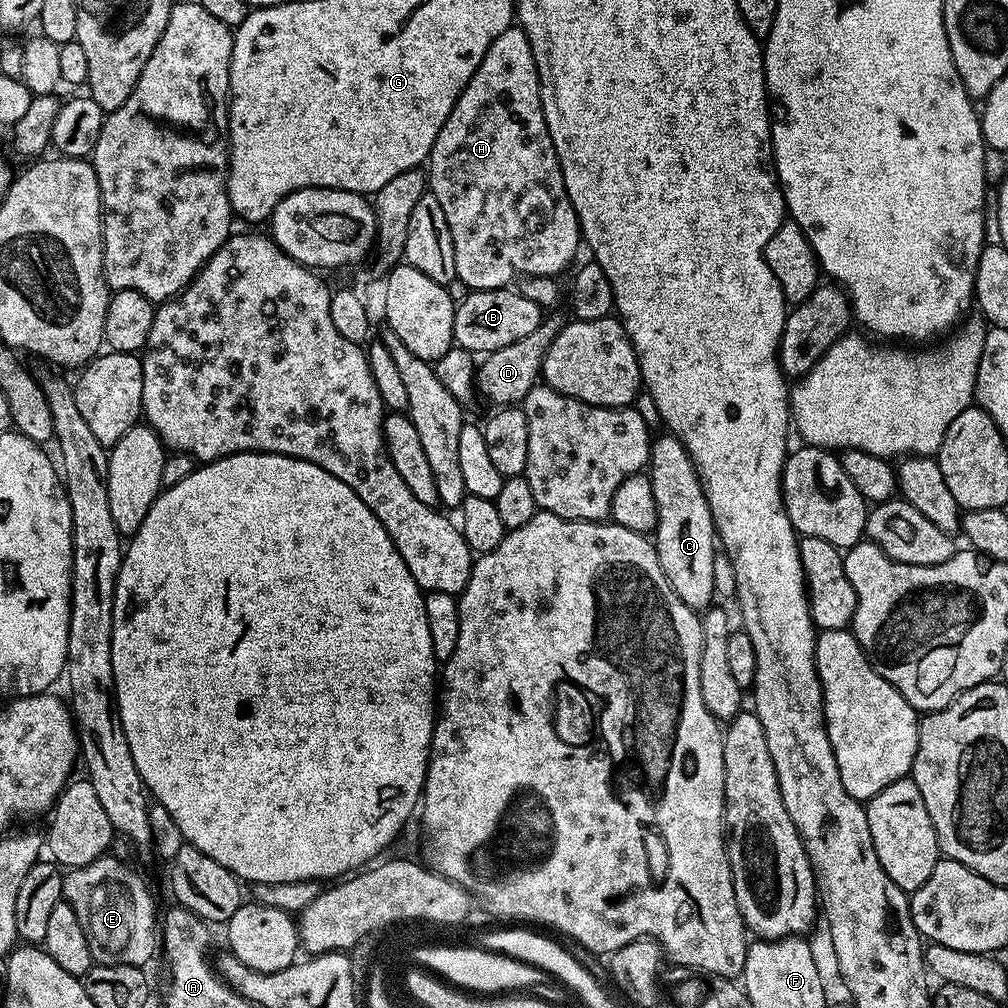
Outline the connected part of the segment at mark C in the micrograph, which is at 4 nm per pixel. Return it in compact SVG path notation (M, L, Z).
M663 435L653 439L650 457L650 479L658 510L654 533L658 562L678 598L682 598L686 606L704 610L713 603L714 558L718 551L716 527L688 451L678 437Z

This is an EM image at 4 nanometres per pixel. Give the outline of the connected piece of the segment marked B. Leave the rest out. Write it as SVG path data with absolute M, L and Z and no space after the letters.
M511 287L491 288L485 292L472 290L465 300L456 304L452 338L455 347L464 348L473 354L487 354L502 346L510 346L510 342L518 342L518 338L526 338L539 326L541 319L542 309L530 302L530 298L526 298L519 290L513 290Z

